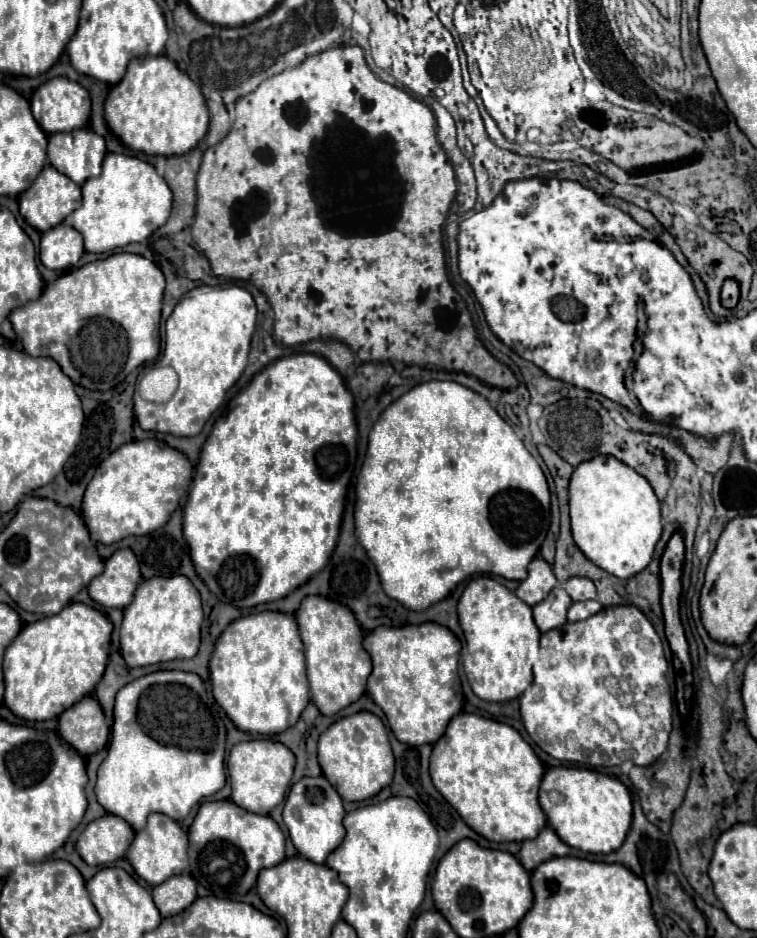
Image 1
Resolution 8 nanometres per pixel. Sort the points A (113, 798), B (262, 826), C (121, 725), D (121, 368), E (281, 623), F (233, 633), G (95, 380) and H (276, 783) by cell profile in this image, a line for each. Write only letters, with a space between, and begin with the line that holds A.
A C
B
D G
E F
H

